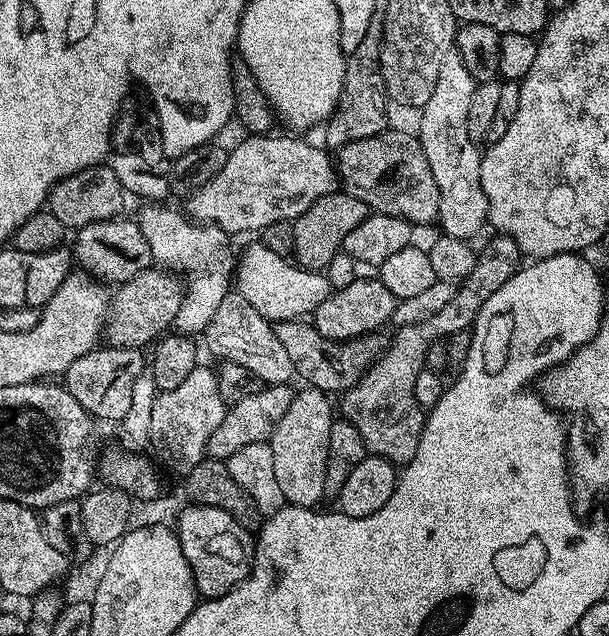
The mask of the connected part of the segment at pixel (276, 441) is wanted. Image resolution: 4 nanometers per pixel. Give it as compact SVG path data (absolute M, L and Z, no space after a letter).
M304 386L301 389L301 392L297 391L293 395L286 414L282 414L282 422L274 426L274 434L270 443L274 454L274 474L278 478L278 487L282 490L285 501L294 506L315 508L321 503L319 500L325 499L326 496L326 458L330 446L330 426L334 413L332 413L332 404L328 401L331 400L329 393L311 386Z

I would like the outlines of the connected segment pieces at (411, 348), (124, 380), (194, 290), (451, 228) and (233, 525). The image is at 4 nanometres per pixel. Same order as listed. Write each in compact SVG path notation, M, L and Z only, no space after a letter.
M492 234L485 242L484 249L479 249L474 270L470 270L468 277L461 280L453 291L457 292L433 316L398 329L396 337L387 341L384 353L364 371L362 379L343 393L343 419L358 426L358 434L362 434L362 442L371 455L381 456L391 464L403 466L411 462L414 454L418 454L426 412L414 398L414 382L425 368L427 348L436 341L452 336L456 331L471 329L486 298L490 298L494 290L499 290L521 266L522 253L518 242L503 234Z
M97 346L92 351L82 354L82 358L78 358L78 362L69 366L66 373L66 379L68 379L66 387L70 394L74 394L78 406L82 406L82 410L86 410L89 416L97 421L116 420L116 422L120 422L123 421L126 410L130 410L130 398L134 398L134 382L138 382L138 378L145 370L146 356L141 349Z
M144 206L138 215L138 223L146 242L152 251L152 259L159 267L173 273L182 274L186 285L184 301L176 315L175 331L180 334L200 334L208 327L210 318L214 318L214 310L222 306L222 298L226 298L234 284L234 250L232 254L233 237L222 231L217 224L201 224L189 218L183 211L175 212L164 206Z
M454 50L448 52L438 70L438 82L434 82L434 94L430 94L430 102L426 102L419 113L421 116L418 139L424 148L426 162L430 162L434 182L438 182L440 191L438 224L439 227L444 227L441 228L443 235L459 240L472 238L480 227L485 227L488 219L486 194L480 185L481 153L478 148L476 152L477 145L470 142L467 132L471 95L477 85L470 70L466 70L460 55Z
M187 506L174 523L174 531L180 539L186 562L190 562L197 593L204 600L216 600L222 594L238 586L250 574L252 560L256 557L253 533L230 518L226 510L214 506Z

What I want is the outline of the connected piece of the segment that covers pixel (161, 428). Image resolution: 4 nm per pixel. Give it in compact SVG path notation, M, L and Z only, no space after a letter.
M198 366L190 370L182 386L174 386L174 390L157 395L148 431L151 447L156 447L161 458L169 460L176 468L193 468L199 460L205 459L210 434L214 434L218 422L222 422L225 411L222 394L218 394L215 371L211 367Z

